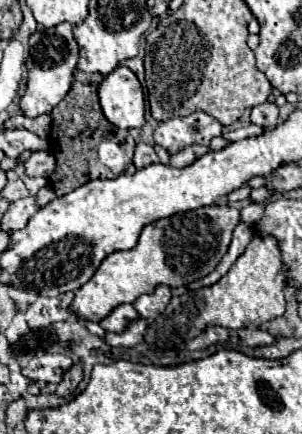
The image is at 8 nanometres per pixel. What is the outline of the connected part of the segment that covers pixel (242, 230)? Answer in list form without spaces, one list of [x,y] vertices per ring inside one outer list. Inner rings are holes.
[[[240,223],[240,225],[234,229],[234,233],[232,233],[232,243],[230,243],[230,247],[228,247],[228,253],[222,257],[222,261],[218,263],[218,267],[216,267],[212,273],[206,275],[206,277],[187,285],[187,289],[192,291],[214,285],[222,275],[228,273],[230,265],[232,265],[232,263],[238,259],[238,255],[246,249],[246,245],[250,243],[250,239],[252,239],[252,229],[250,229],[246,223]]]

